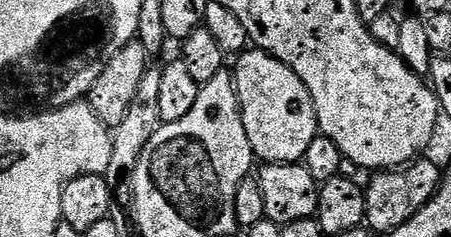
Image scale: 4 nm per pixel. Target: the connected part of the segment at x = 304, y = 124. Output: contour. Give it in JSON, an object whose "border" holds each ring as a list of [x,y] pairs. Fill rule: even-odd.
{"border":[[[250,48],[236,59],[237,67],[232,67],[233,83],[237,86],[237,99],[241,109],[243,128],[247,132],[247,140],[251,140],[254,159],[265,164],[300,163],[305,157],[311,140],[315,140],[319,133],[319,123],[315,116],[315,104],[311,100],[311,92],[307,92],[307,84],[287,68],[279,60],[263,50]]]}

